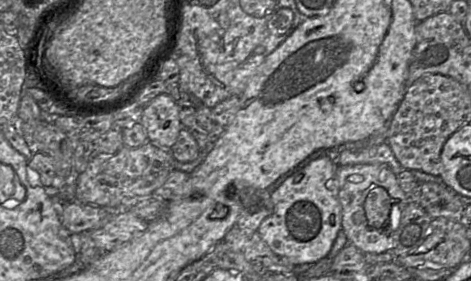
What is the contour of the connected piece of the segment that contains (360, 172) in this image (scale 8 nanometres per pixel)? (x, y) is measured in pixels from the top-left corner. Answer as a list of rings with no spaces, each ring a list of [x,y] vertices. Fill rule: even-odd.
[[[356,164],[338,165],[336,169],[338,199],[342,208],[341,230],[349,243],[366,253],[380,254],[394,251],[393,232],[398,228],[400,220],[408,203],[408,195],[398,184],[397,175],[386,164]],[[369,186],[383,187],[391,198],[391,226],[387,224],[385,231],[371,227],[368,224],[364,202],[369,194]]]

